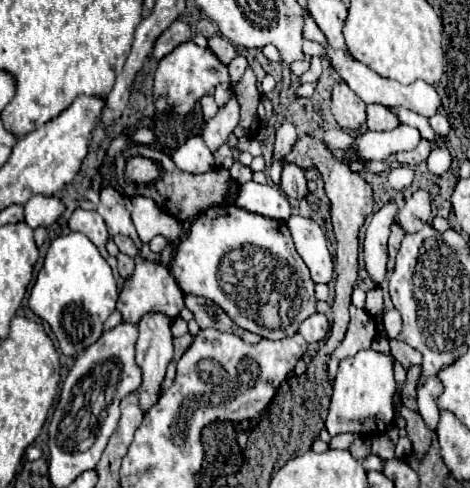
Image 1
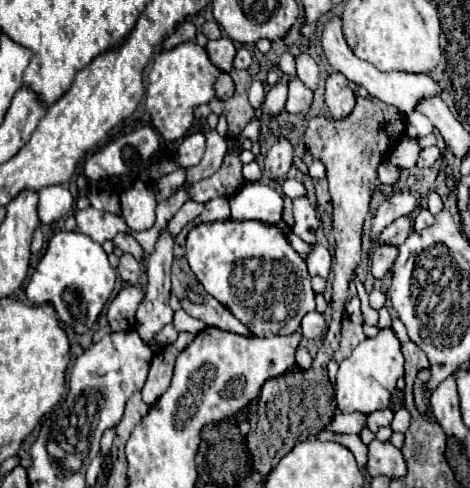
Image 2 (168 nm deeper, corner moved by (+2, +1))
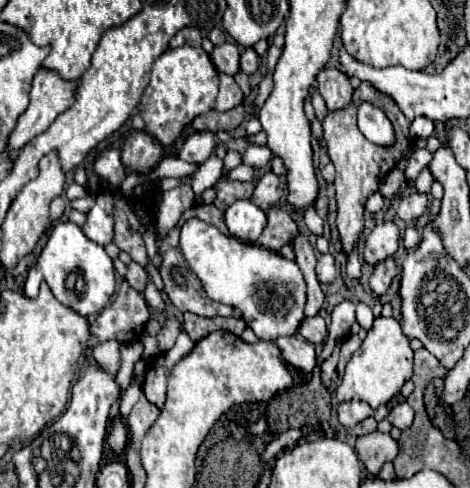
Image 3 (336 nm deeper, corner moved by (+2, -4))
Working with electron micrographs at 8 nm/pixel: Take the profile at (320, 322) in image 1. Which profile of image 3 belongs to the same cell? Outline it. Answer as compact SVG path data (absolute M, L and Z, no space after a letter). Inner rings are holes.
M313 316L313 318L307 318L303 320L301 328L299 328L299 334L309 340L311 344L323 344L325 338L327 338L327 326L325 326L325 320L321 316Z

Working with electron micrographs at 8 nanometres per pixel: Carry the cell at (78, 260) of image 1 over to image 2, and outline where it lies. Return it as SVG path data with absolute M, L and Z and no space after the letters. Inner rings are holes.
M59 231L51 237L47 253L39 261L27 283L27 299L35 305L51 301L59 313L59 319L77 333L89 331L89 327L99 317L105 307L113 287L117 273L109 265L107 253L99 243L79 231Z

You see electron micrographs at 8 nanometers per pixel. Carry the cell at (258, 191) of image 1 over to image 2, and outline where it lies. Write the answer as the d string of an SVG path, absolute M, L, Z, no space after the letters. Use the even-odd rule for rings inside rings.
M249 183L241 187L229 201L231 219L235 221L253 219L267 225L275 225L283 213L281 195L263 183Z

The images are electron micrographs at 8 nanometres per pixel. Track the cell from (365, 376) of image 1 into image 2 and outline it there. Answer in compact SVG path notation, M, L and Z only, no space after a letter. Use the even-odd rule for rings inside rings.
M383 327L375 337L361 341L353 349L351 357L339 365L335 381L335 397L339 411L343 413L361 411L369 415L375 409L387 409L395 383L403 375L403 363L405 359L401 353L401 343L391 327Z

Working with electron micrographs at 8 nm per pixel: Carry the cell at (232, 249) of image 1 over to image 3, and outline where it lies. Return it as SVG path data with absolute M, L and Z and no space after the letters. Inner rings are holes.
M197 218L183 224L179 246L187 264L201 280L207 296L239 310L239 316L259 340L277 340L297 332L305 318L303 310L307 302L305 280L297 262L259 244L225 236L215 226Z

